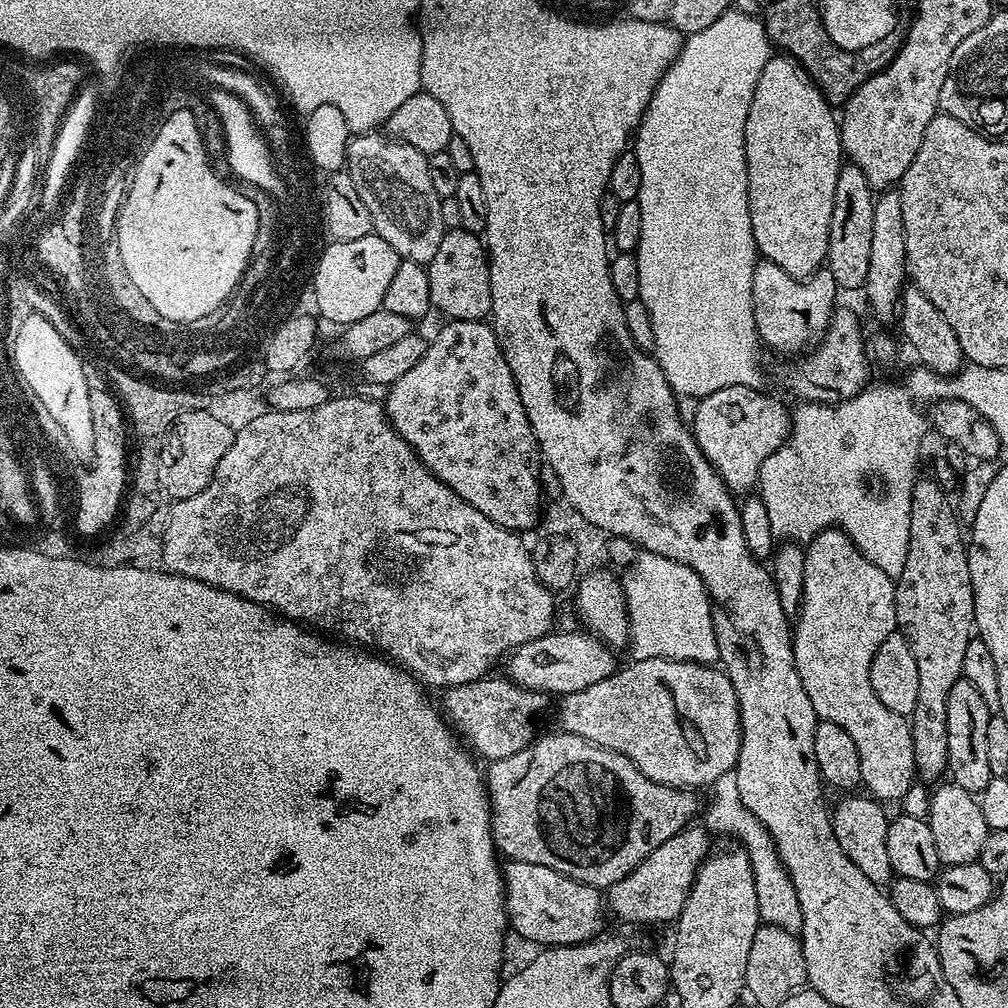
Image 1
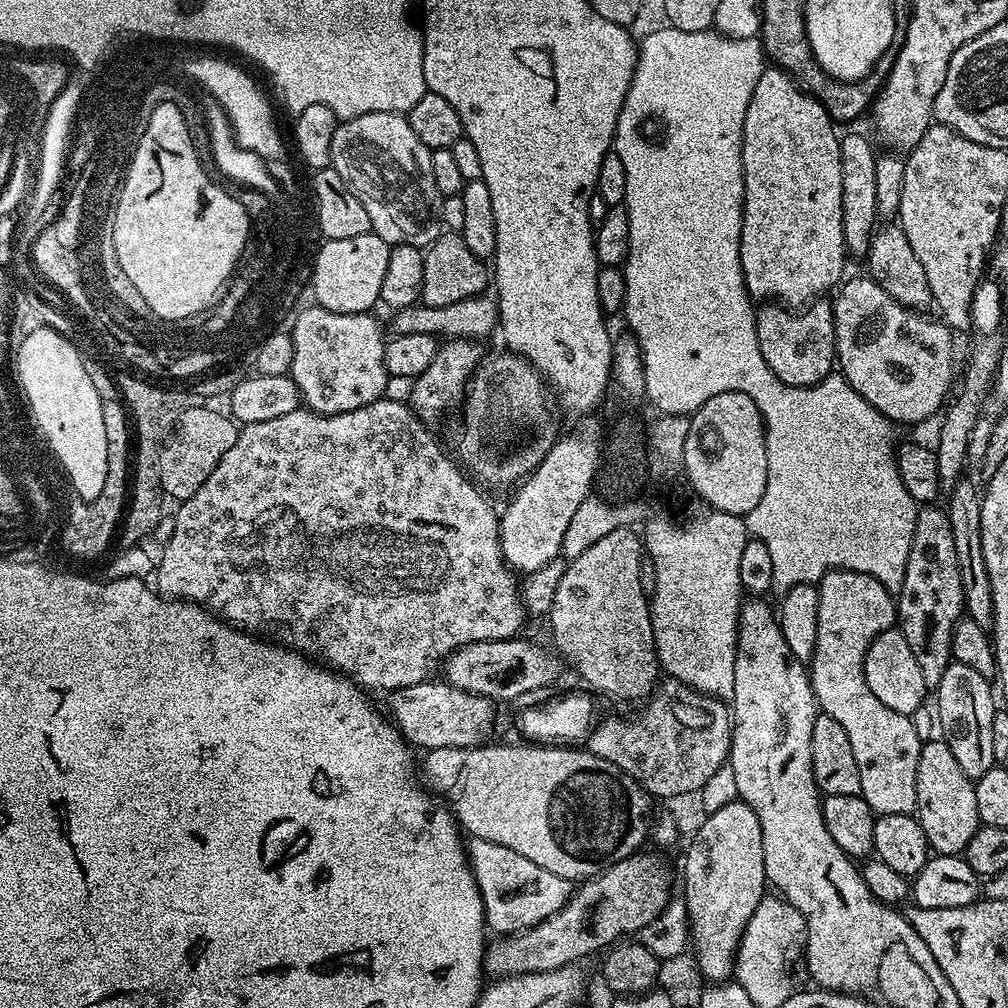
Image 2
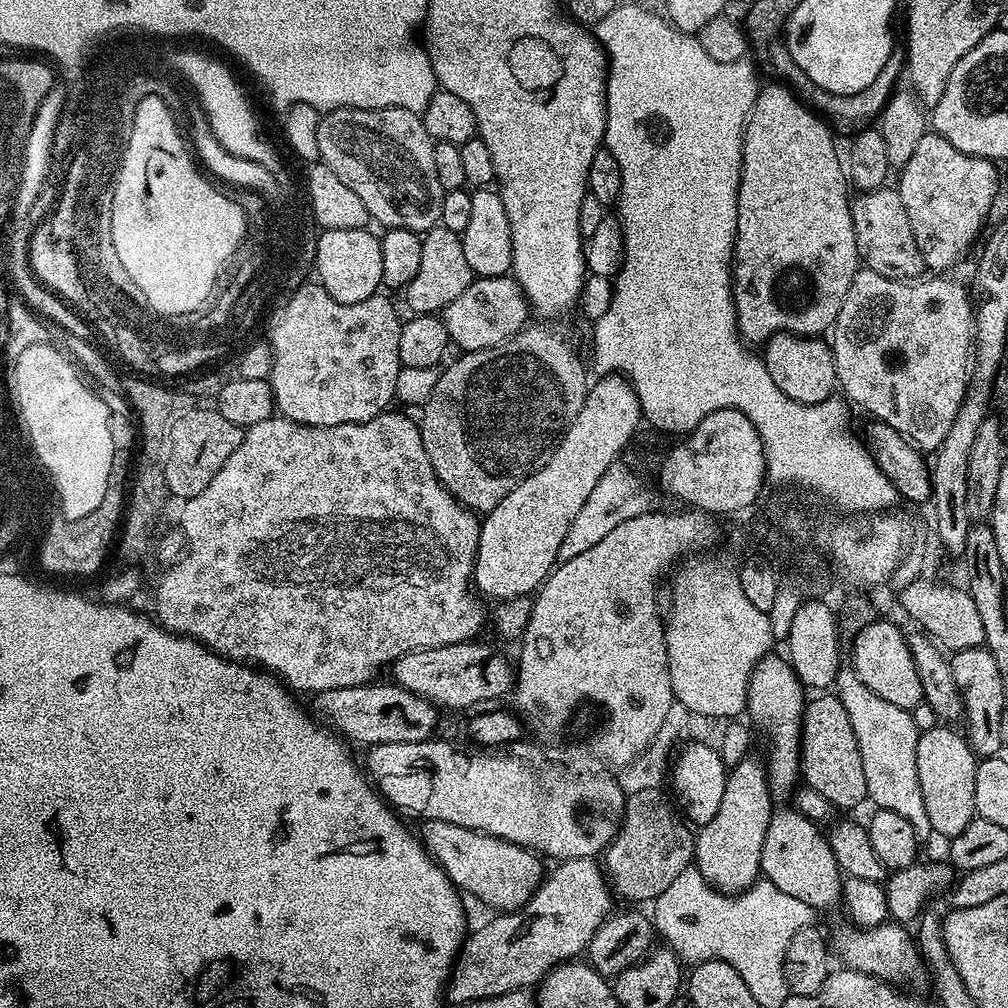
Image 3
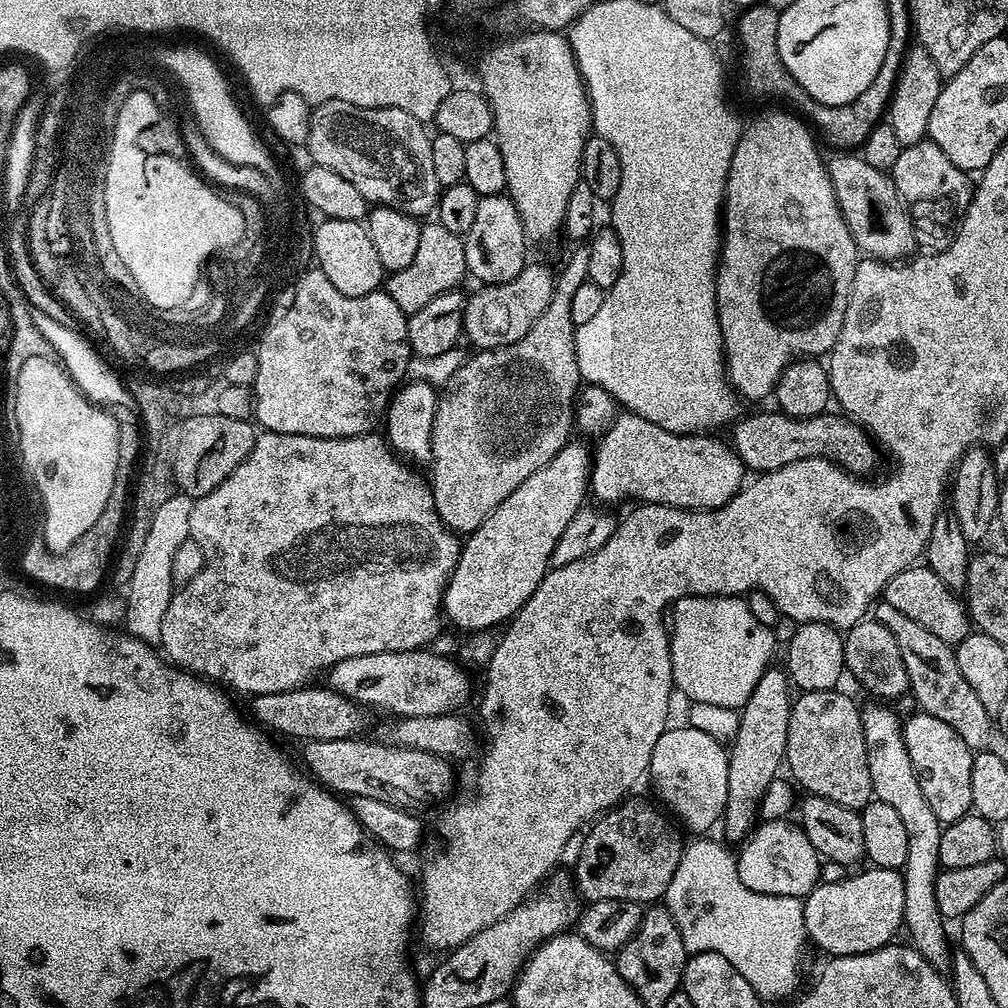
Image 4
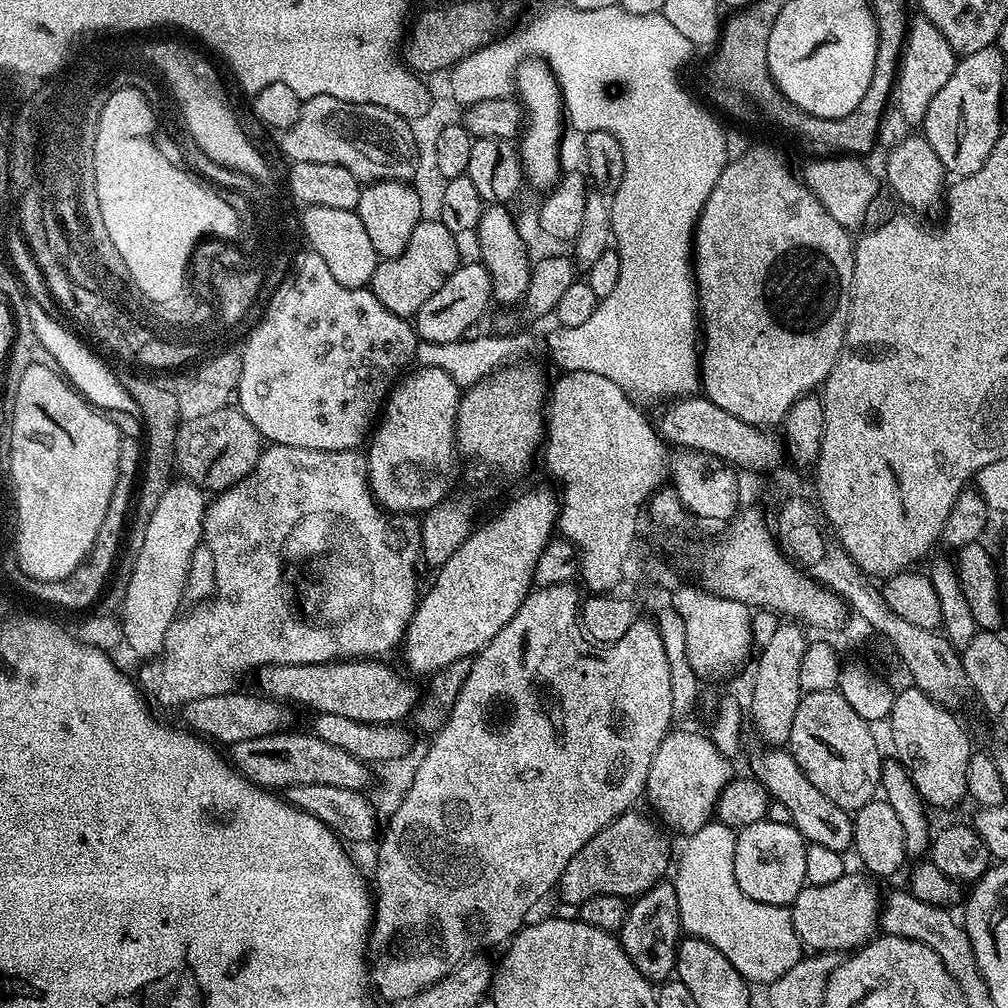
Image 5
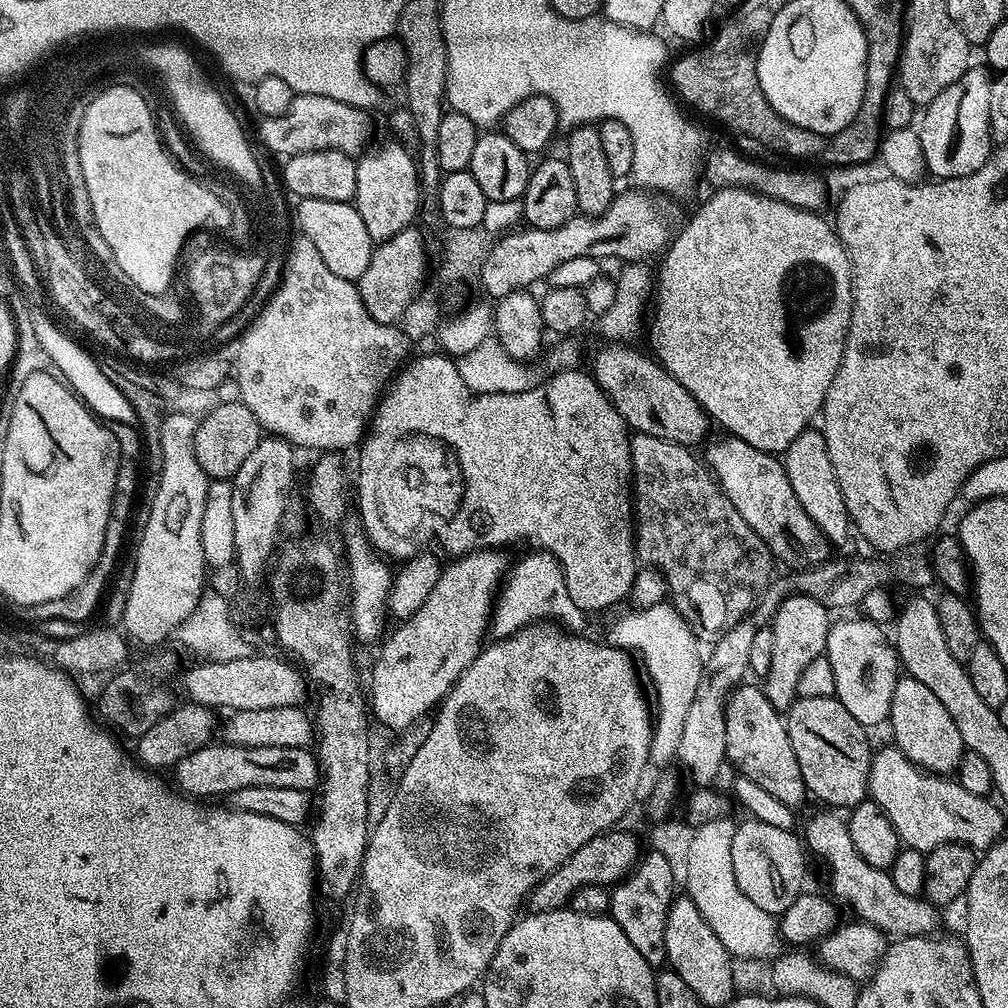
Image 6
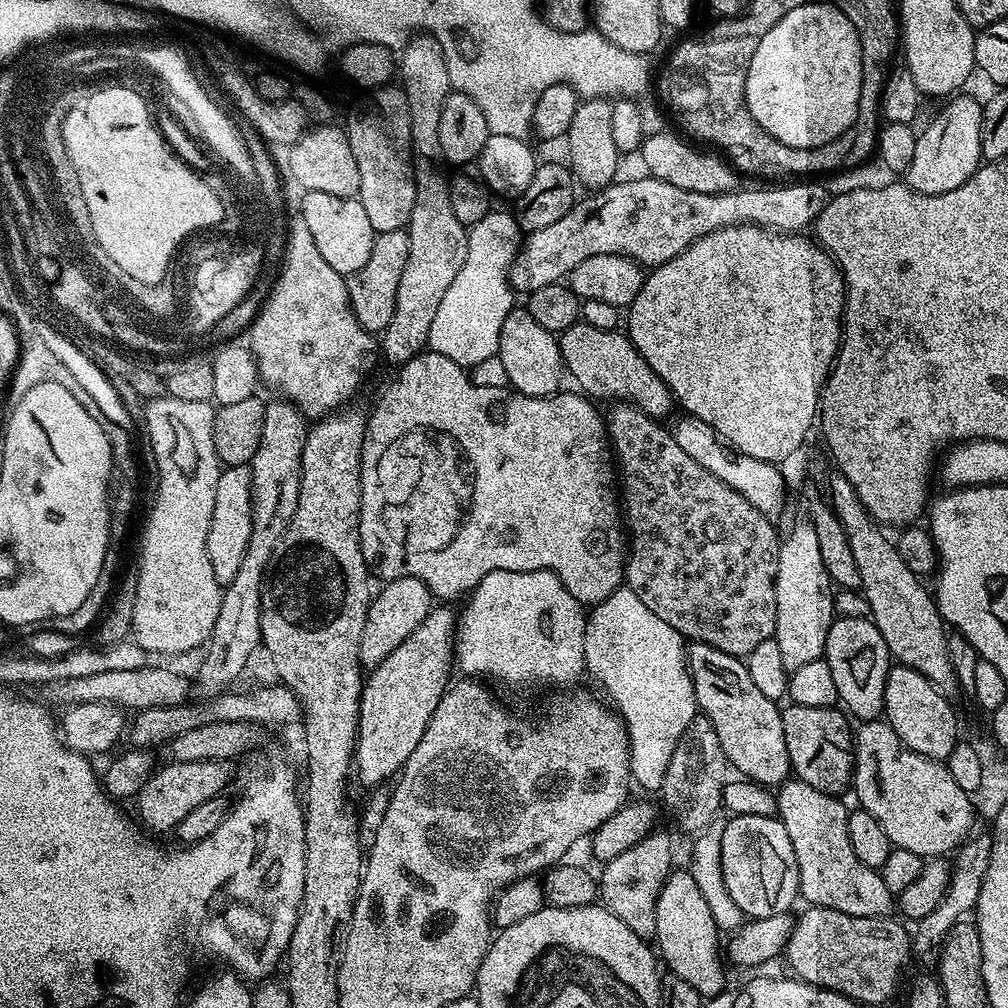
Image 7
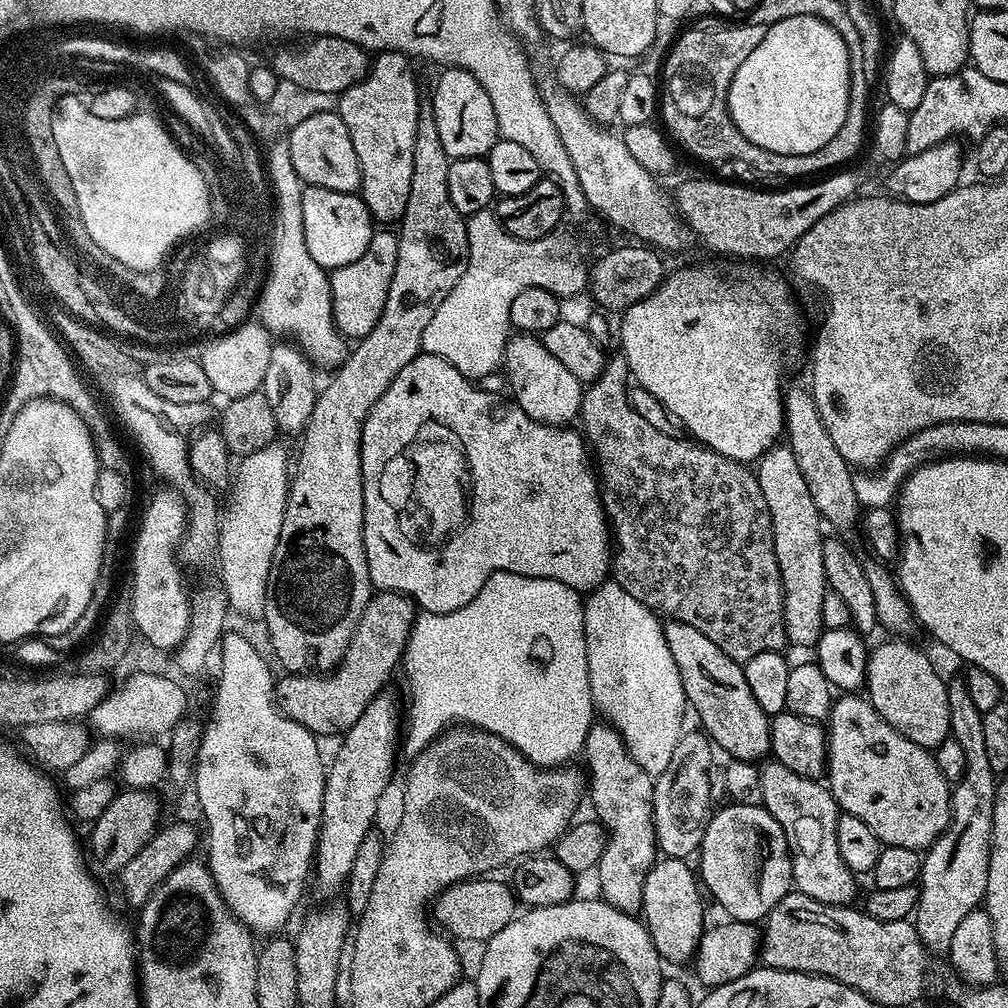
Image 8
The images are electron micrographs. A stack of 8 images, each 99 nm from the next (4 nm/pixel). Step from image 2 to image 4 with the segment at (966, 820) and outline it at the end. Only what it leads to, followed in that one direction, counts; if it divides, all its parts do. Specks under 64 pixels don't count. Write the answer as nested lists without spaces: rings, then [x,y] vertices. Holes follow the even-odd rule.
[[[919,710],[913,712],[909,720],[903,721],[904,741],[910,762],[920,779],[922,794],[926,794],[926,802],[930,802],[934,814],[938,814],[941,825],[952,824],[972,812],[970,766],[974,754],[966,742],[958,738],[957,732],[946,726],[946,722]]]

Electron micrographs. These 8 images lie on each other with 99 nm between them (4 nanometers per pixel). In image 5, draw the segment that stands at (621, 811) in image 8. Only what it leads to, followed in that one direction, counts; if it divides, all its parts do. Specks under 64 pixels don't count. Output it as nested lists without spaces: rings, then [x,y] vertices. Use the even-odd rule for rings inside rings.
[[[661,882],[628,905],[624,924],[618,930],[620,945],[626,950],[630,962],[648,980],[663,982],[676,971],[676,947],[682,939],[678,895],[672,882]]]

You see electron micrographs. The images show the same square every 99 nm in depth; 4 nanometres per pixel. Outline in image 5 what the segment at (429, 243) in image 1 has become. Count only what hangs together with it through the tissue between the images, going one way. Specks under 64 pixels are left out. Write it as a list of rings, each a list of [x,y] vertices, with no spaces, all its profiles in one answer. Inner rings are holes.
[[[318,94],[317,96],[307,97],[301,103],[298,122],[294,126],[290,126],[279,137],[280,148],[289,156],[292,162],[326,162],[334,166],[346,166],[346,170],[350,170],[350,174],[354,174],[354,178],[358,178],[361,182],[375,182],[378,180],[402,180],[411,181],[412,175],[416,172],[416,136],[412,133],[413,125],[407,120],[403,120],[398,114],[394,114],[394,110],[386,110],[377,104],[355,104],[354,102],[346,102],[342,98],[330,98],[330,94]]]

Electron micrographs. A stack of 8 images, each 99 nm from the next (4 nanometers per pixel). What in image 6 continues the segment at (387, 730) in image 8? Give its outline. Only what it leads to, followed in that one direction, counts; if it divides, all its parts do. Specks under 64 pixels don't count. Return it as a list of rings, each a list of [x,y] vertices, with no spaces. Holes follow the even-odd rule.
[[[485,550],[483,552],[470,552],[467,556],[461,556],[451,561],[452,565],[445,567],[438,578],[438,586],[434,586],[434,590],[430,590],[430,598],[426,598],[426,602],[422,602],[422,606],[418,606],[418,610],[408,620],[403,621],[399,626],[387,633],[386,639],[379,645],[380,657],[376,660],[376,665],[372,668],[372,696],[370,692],[370,712],[380,724],[385,724],[388,728],[393,728],[393,733],[399,734],[403,730],[410,728],[417,722],[425,719],[424,715],[431,713],[433,709],[439,705],[444,699],[444,695],[452,689],[458,682],[461,674],[468,669],[470,662],[474,662],[474,658],[479,654],[480,649],[485,647],[486,639],[490,632],[490,621],[494,611],[494,601],[497,599],[498,593],[502,587],[502,581],[505,579],[506,573],[510,568],[510,560],[507,560],[505,553],[500,550]]]

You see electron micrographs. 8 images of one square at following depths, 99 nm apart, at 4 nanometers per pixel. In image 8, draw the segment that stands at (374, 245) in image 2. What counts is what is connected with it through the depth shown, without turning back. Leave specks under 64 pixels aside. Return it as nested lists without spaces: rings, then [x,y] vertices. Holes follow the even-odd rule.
[[[311,186],[305,187],[302,194],[302,226],[306,230],[306,246],[309,247],[314,262],[318,262],[318,266],[325,270],[350,266],[350,262],[358,262],[358,258],[366,254],[374,231],[372,214],[356,192],[339,192]]]

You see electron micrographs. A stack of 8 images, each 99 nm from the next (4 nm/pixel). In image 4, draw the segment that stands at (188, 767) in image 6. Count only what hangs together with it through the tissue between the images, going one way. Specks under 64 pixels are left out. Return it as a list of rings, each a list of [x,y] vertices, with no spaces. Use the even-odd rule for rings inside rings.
[[[364,739],[307,741],[303,745],[303,767],[307,775],[341,797],[378,798],[378,802],[386,802],[405,810],[420,810],[416,808],[423,804],[432,804],[443,796],[453,795],[453,765],[449,761],[434,754],[426,754],[422,750],[398,748],[379,739]]]

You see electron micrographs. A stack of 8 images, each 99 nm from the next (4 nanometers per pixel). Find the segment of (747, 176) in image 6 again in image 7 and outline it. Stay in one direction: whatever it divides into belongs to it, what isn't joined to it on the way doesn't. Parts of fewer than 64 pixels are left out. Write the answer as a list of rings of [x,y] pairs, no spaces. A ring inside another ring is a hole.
[[[656,132],[653,136],[652,133],[645,135],[638,159],[644,163],[643,171],[647,175],[662,182],[670,182],[670,186],[682,186],[682,190],[694,190],[700,194],[724,194],[737,191],[736,172],[720,157],[723,155],[712,150],[705,150],[689,142],[683,135],[680,136],[675,136],[672,132]]]

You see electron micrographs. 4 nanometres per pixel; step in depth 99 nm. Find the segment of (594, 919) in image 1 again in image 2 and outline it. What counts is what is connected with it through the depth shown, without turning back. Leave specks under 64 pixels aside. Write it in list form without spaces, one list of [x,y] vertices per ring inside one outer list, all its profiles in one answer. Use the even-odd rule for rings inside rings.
[[[472,838],[467,841],[468,865],[476,876],[476,885],[484,903],[484,922],[496,934],[525,932],[538,926],[546,918],[558,914],[562,906],[572,897],[573,881],[558,878],[542,866],[522,858],[522,854],[498,846],[498,842],[486,842],[486,838]]]

